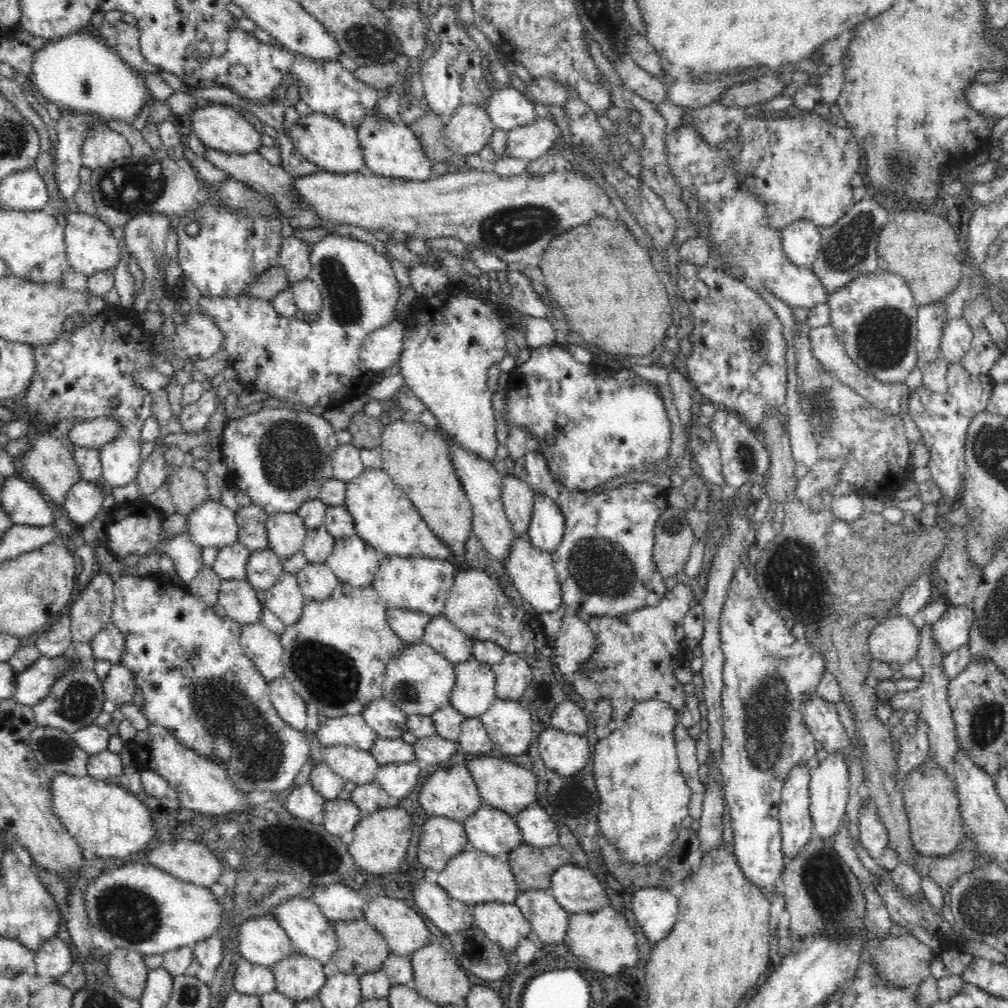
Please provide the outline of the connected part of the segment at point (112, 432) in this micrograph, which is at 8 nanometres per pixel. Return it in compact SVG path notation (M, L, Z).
M111 416L75 422L68 430L72 446L101 449L107 442L116 438L123 431L123 426Z

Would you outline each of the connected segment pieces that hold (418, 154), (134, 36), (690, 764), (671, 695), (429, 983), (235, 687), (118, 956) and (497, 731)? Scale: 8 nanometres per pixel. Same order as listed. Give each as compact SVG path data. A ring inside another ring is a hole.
M373 107L362 118L357 128L357 136L362 148L366 166L376 176L388 178L406 178L410 180L430 180L432 176L432 162L423 152L421 143L410 130L408 123L394 122L380 118Z
M123 21L118 22L115 28L117 31L117 46L114 47L114 50L122 57L123 62L140 75L158 72L157 68L143 60L140 51L139 29Z
M678 720L674 731L677 757L679 758L679 766L681 773L686 779L686 783L691 790L689 815L696 820L701 817L703 808L703 798L705 793L705 785L700 780L700 772L698 760L696 759L696 740L694 740L685 729L685 726Z
M678 583L673 587L672 590L668 591L665 596L661 598L661 601L658 602L656 606L636 609L635 611L630 612L630 614L626 614L626 616L623 618L620 618L619 616L596 616L590 619L588 625L595 636L595 649L593 650L593 655L584 664L581 664L581 667L577 670L576 673L574 673L574 692L576 692L576 694L580 694L580 696L582 696L586 702L594 702L594 704L602 700L602 698L609 698L612 705L612 720L626 720L626 718L630 716L630 710L632 710L632 708L634 708L638 702L644 702L650 699L658 699L662 702L667 702L677 712L677 716L679 717L680 714L682 714L682 708L684 708L684 705L686 704L687 696L684 693L684 688L682 687L684 684L680 683L676 679L674 670L676 670L676 668L681 666L683 663L687 663L689 659L689 652L683 643L685 638L683 623L685 615L694 604L696 604L696 601L694 599L694 595L692 595L692 587L690 587L690 584Z
M433 939L428 944L422 946L421 949L415 950L409 956L414 969L414 980L412 987L425 997L429 1002L436 1005L461 1005L465 1004L466 996L470 994L469 973L462 969L458 962L442 947L439 939Z
M122 573L114 582L113 587L112 622L114 622L118 631L125 637L123 646L125 649L121 654L119 664L125 666L134 675L137 686L142 689L144 702L140 710L148 719L149 724L166 727L173 733L173 737L186 746L186 748L224 767L231 776L233 785L237 786L237 789L242 792L250 792L252 790L268 792L269 790L274 793L280 793L282 791L286 792L287 789L290 790L292 784L294 784L294 778L300 772L300 768L306 762L309 762L309 757L311 756L310 742L307 741L303 731L296 730L279 717L269 697L269 682L258 672L258 669L246 656L246 653L242 650L242 645L239 643L242 626L233 619L227 618L223 620L220 616L216 616L212 606L206 605L203 600L194 596L186 587L176 585L174 581L169 581L164 574L142 578Z
M117 948L110 952L105 962L110 975L109 981L114 982L123 996L139 1002L144 994L149 972L143 955Z
M496 698L492 701L490 708L479 716L483 727L488 731L492 742L500 746L500 750L510 756L522 756L528 754L534 738L532 730L532 719L530 711L526 710L517 700Z

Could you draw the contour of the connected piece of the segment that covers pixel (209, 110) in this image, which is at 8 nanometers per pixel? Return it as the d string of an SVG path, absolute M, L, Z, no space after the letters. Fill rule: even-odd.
M226 104L199 105L191 114L191 130L206 148L228 154L251 154L262 145L262 132L257 122L235 106Z

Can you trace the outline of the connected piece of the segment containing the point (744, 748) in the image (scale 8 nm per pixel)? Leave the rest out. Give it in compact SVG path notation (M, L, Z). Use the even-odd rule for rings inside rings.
M749 549L743 551L741 557L742 562L738 566L738 570L734 572L730 586L726 594L726 602L722 606L721 622L719 623L720 641L722 641L722 652L724 653L724 666L723 666L723 690L721 692L722 706L723 706L723 729L724 740L722 740L722 760L720 766L721 781L723 784L723 790L725 794L725 800L730 807L731 826L733 830L734 854L737 858L739 868L745 874L746 880L749 880L754 886L757 886L763 895L772 900L772 896L776 896L776 889L779 888L781 874L785 868L784 851L781 845L781 827L779 826L779 806L781 803L781 790L783 789L785 780L788 773L792 771L797 765L806 763L810 758L816 756L816 739L807 729L804 724L801 708L802 701L805 700L811 692L816 693L818 683L822 678L823 672L826 671L824 657L820 654L819 650L816 650L813 646L809 645L807 638L796 639L791 630L788 630L785 626L785 620L782 616L778 615L776 611L766 604L762 593L758 588L756 576L756 567L749 563Z

